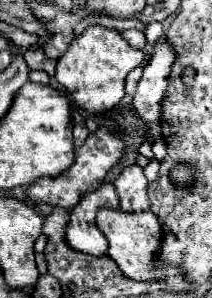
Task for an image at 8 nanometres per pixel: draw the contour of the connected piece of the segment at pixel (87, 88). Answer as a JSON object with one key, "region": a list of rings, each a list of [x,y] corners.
{"region":[[[90,25],[84,33],[80,33],[68,51],[56,63],[56,81],[62,91],[88,113],[108,113],[114,109],[124,97],[124,79],[126,75],[144,61],[144,53],[130,47],[118,31],[106,29],[100,25]]]}

